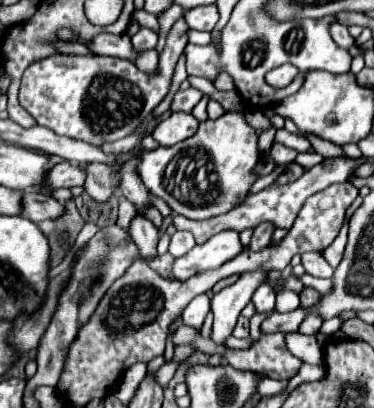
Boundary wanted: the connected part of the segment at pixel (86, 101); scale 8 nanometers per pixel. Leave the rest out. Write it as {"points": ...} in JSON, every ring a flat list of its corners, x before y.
{"points":[[183,18,173,24,153,74,141,72,129,60,97,54,55,54,33,62,23,72,19,102,39,126,47,126,55,130,55,134,63,134,91,146,103,146,125,138,143,126,153,108,169,94,175,64,187,46,187,28,189,26]]}

